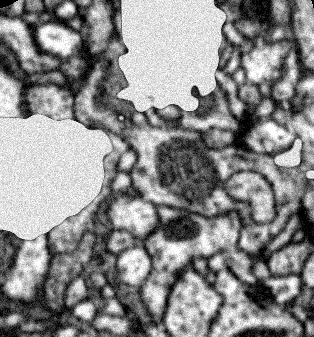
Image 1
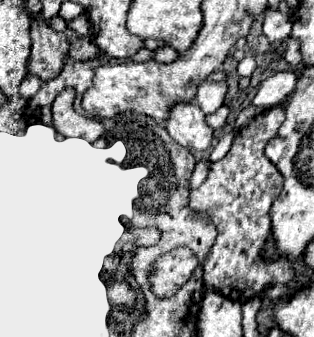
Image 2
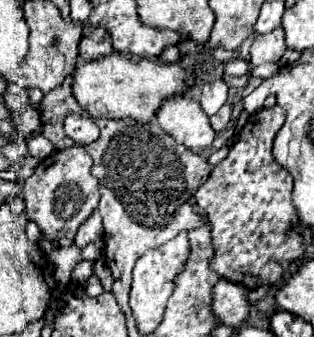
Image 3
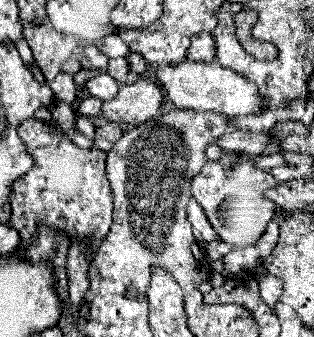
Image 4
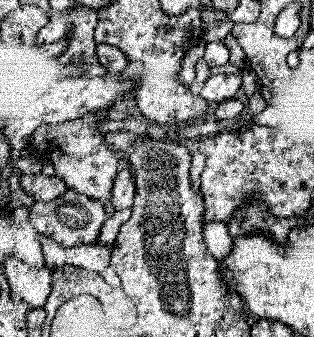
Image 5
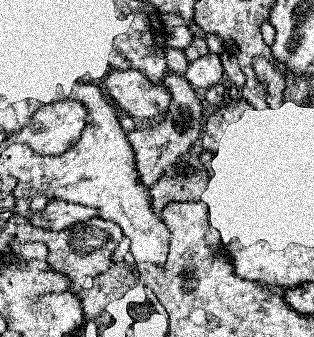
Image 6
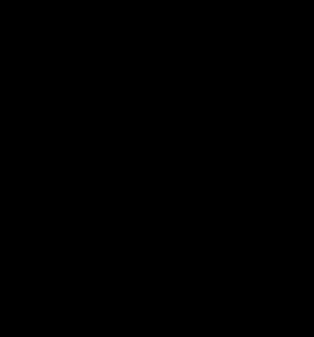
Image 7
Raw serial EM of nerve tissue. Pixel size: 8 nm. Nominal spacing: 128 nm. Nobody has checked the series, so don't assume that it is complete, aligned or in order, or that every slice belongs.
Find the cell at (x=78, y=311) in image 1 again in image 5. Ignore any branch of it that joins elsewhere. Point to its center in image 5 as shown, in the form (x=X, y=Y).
(x=249, y=9)

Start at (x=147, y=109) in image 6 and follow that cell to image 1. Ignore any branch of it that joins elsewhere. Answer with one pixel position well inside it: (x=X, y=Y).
(x=139, y=217)

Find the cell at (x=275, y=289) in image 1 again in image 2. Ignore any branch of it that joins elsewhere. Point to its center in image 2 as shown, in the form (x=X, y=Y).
(x=69, y=11)

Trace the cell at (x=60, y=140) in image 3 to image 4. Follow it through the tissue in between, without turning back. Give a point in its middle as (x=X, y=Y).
(x=149, y=175)

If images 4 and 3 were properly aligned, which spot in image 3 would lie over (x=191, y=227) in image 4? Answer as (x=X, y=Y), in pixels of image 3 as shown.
(x=108, y=220)

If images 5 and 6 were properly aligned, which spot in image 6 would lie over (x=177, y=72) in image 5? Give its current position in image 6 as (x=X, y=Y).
(x=151, y=67)

